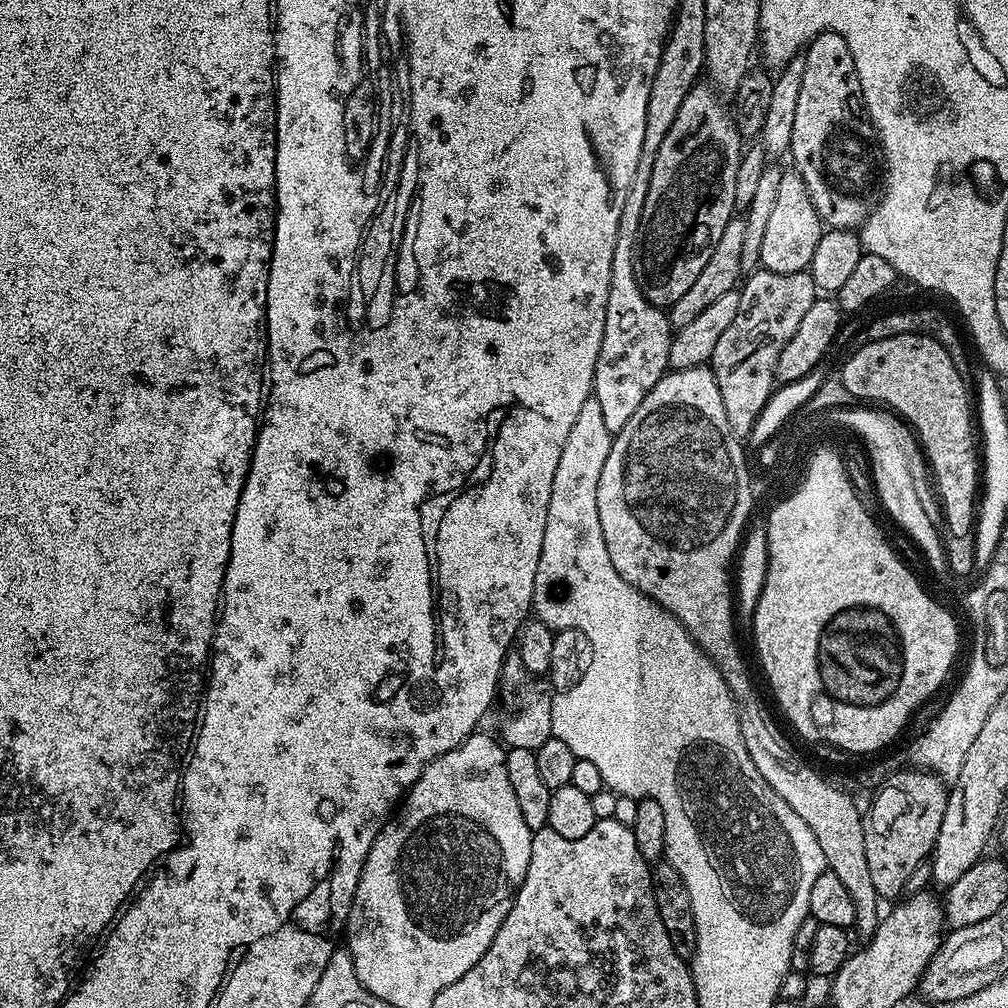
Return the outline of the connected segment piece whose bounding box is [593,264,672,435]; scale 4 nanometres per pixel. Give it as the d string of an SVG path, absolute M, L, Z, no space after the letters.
M615 265L610 266L610 290L607 291L606 326L603 327L602 346L595 363L593 397L602 409L602 420L613 435L626 426L642 398L655 386L668 368L669 346L672 344L672 327L667 313L652 304L642 293L636 281L620 282Z

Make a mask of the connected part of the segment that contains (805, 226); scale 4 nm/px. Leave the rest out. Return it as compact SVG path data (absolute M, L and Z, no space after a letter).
M788 170L774 184L774 207L766 222L766 234L762 234L760 268L774 274L790 275L805 271L814 258L822 225L816 213L817 201L806 190L806 182L794 170Z

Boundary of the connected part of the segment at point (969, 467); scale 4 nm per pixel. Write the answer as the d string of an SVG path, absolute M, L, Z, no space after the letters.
M920 333L895 335L882 342L859 345L857 349L838 372L844 388L848 390L851 399L884 403L885 407L892 409L913 428L933 476L939 502L946 509L943 521L948 526L948 534L953 539L967 539L974 530L980 492L980 454L977 449L973 449L976 447L978 428L972 415L972 398L967 383L958 374L945 348L936 339Z

